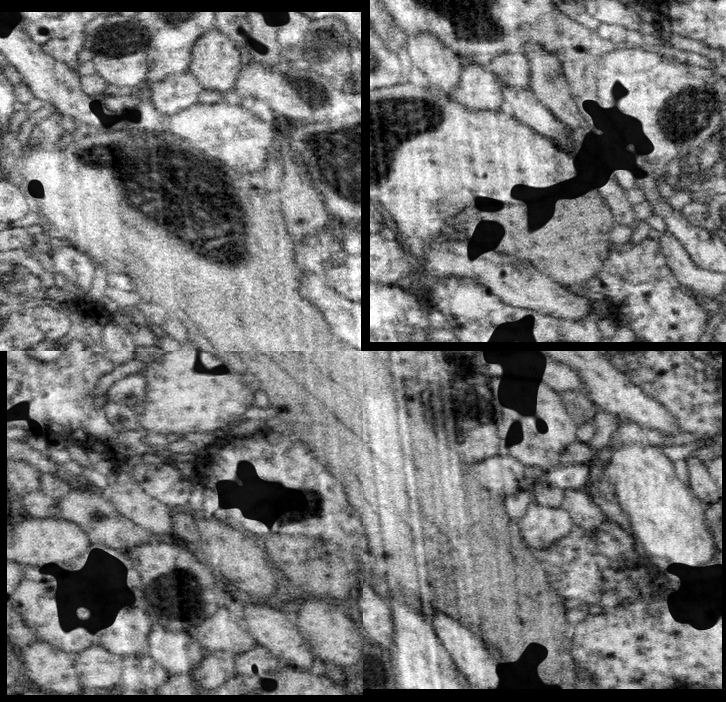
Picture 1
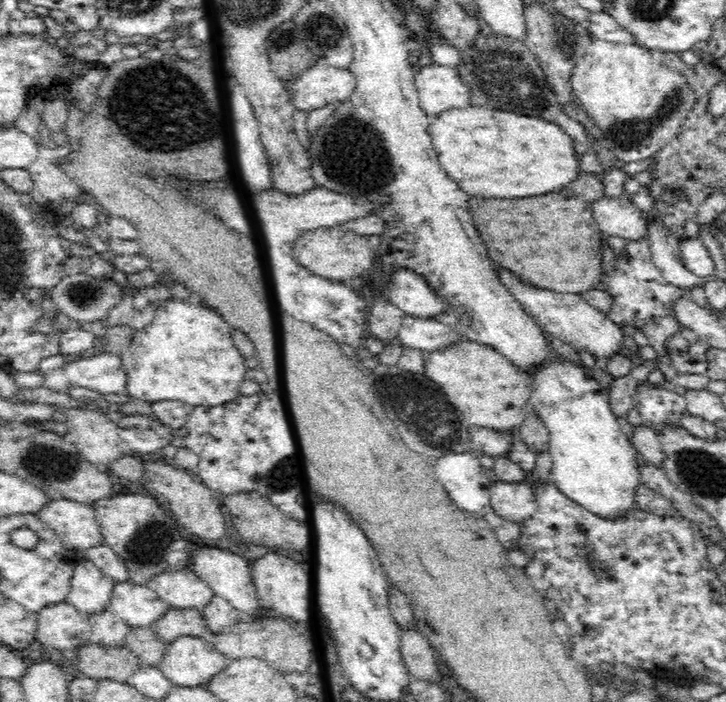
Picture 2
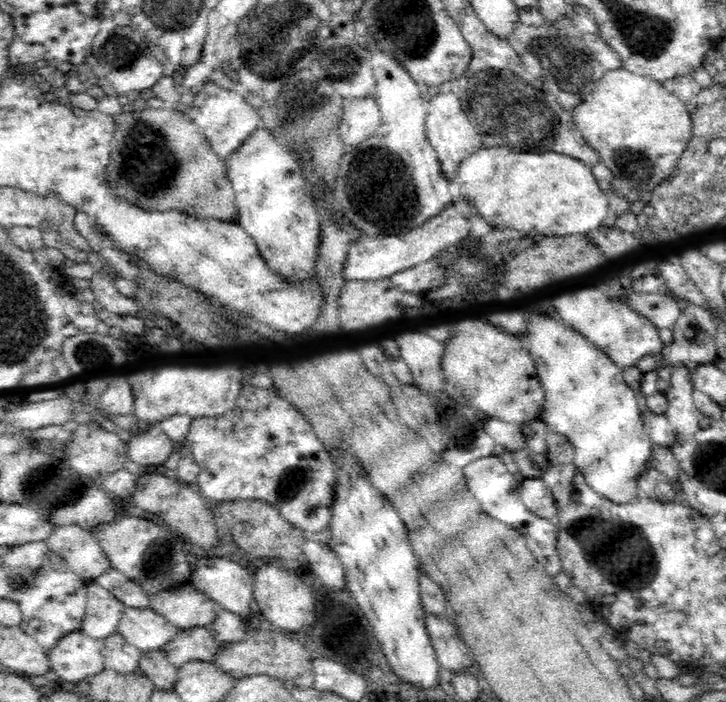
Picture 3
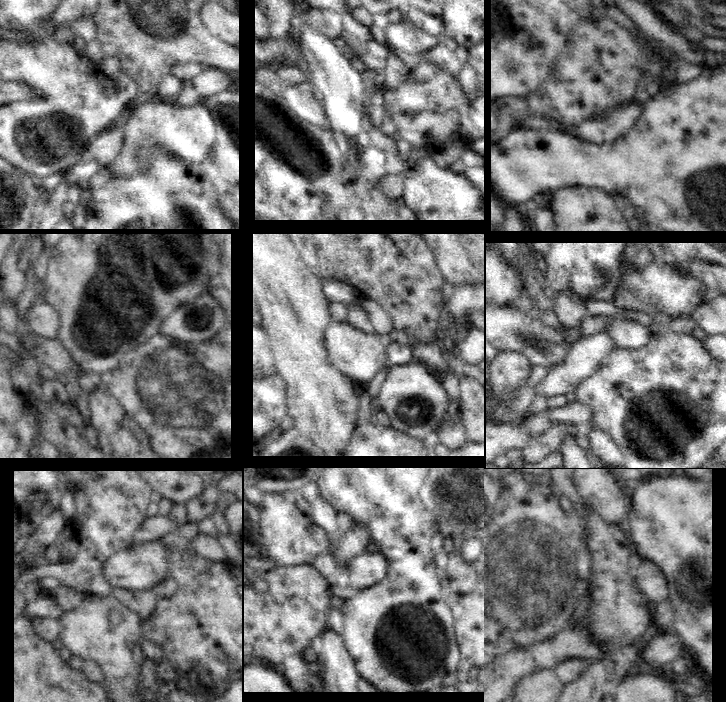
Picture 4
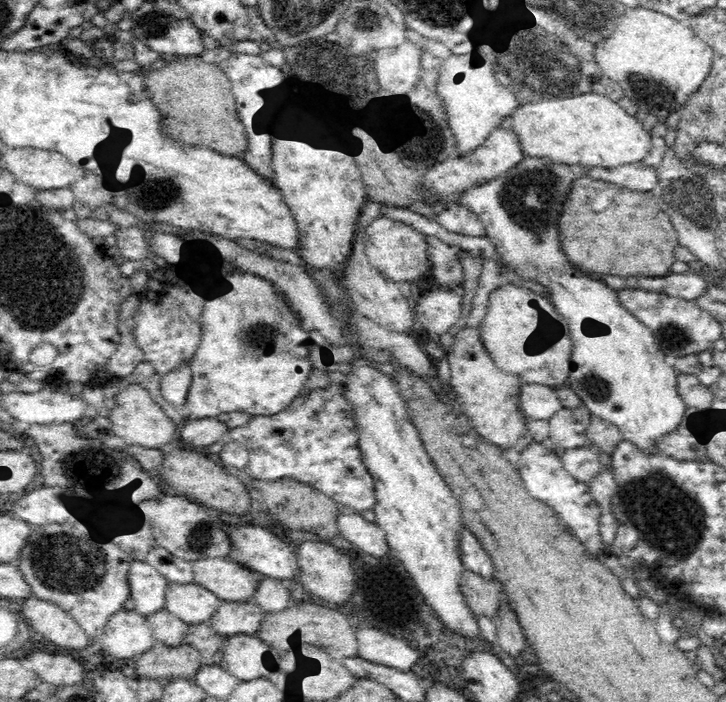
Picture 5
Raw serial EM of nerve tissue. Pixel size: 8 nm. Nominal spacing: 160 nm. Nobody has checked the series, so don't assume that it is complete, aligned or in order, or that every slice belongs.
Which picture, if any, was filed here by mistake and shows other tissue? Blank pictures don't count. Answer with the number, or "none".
4

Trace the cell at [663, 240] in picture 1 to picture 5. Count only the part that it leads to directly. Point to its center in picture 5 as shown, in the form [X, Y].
[643, 179]

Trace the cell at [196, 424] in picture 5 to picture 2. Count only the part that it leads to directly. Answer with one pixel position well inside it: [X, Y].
[144, 434]

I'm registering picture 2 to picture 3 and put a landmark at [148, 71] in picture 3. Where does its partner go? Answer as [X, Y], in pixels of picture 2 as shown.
[160, 20]

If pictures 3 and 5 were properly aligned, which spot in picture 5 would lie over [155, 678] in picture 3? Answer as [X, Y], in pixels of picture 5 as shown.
[209, 658]

